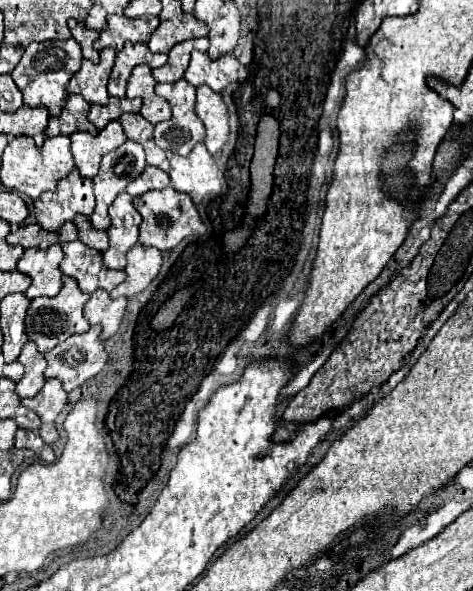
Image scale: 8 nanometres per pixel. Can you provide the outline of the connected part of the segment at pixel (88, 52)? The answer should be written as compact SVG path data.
M69 19L69 29L71 29L71 33L73 33L73 39L81 45L83 57L85 57L85 59L89 59L89 61L93 61L93 63L97 63L99 53L95 51L93 43L97 41L99 31L87 29L87 27L83 25L83 21L77 21L77 19Z

